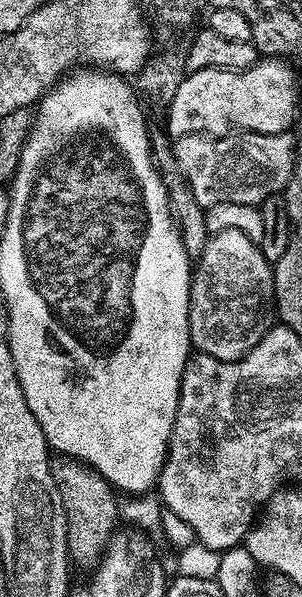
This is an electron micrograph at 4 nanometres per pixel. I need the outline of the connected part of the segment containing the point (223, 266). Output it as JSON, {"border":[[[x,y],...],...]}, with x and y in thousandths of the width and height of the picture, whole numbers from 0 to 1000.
{"border":[[[755,384],[748,390],[722,390],[699,395],[679,410],[675,422],[646,436],[636,482],[623,492],[623,556],[636,566],[639,583],[659,593],[722,598],[722,605],[788,605],[815,591],[828,591],[828,585],[841,585],[841,578],[854,578],[854,571],[868,571],[868,564],[881,559],[891,548],[904,546],[911,506],[901,442],[887,441],[881,430],[864,424],[861,409],[828,404],[808,390],[788,390],[781,384]]]}

